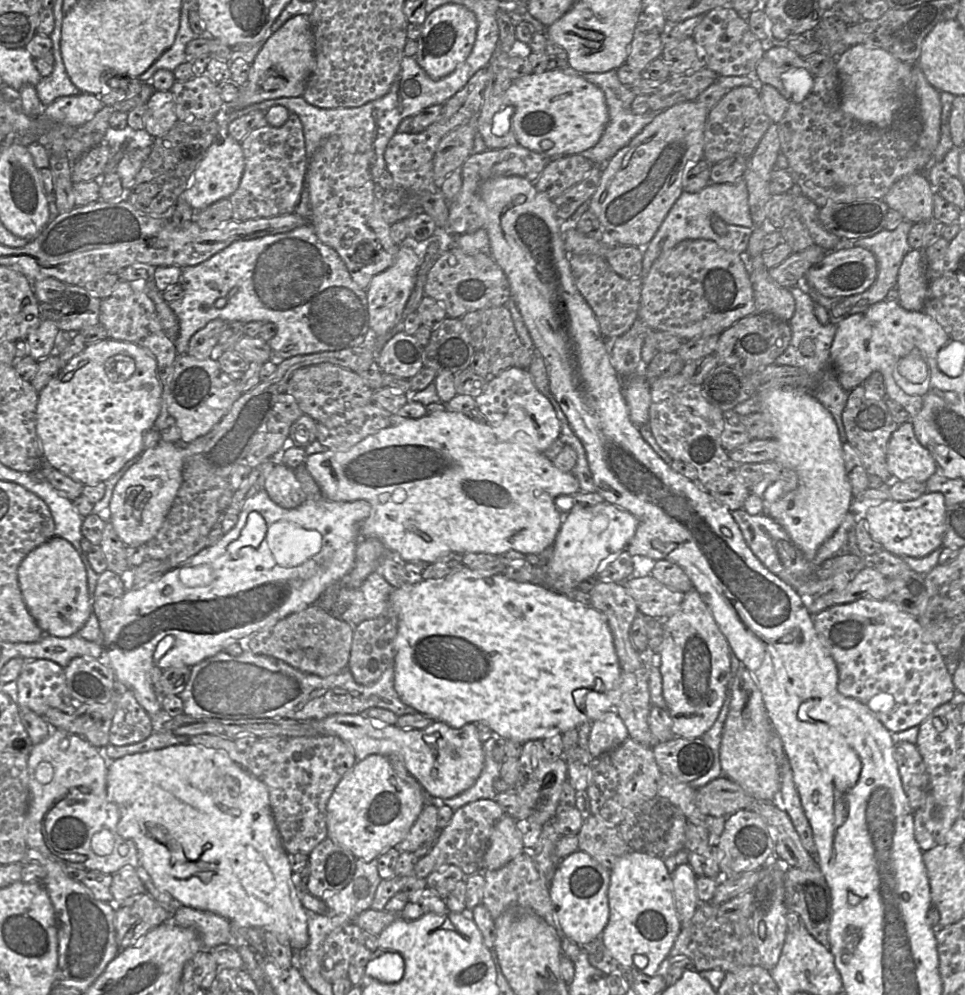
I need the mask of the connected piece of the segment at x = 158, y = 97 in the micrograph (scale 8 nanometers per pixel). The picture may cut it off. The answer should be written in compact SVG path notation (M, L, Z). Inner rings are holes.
M154 91L146 104L144 130L153 138L165 135L178 121L173 93Z

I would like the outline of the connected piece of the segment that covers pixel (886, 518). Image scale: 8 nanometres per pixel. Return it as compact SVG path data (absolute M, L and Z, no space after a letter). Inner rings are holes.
M925 492L920 497L909 501L888 499L876 506L871 506L864 519L871 537L878 541L883 549L899 557L924 557L942 546L946 519L945 497L942 492Z

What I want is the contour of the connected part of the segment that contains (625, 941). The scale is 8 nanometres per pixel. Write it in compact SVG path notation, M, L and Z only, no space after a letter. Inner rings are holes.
M627 852L610 870L607 896L609 920L601 934L605 947L621 965L650 977L657 975L682 929L664 860L649 853Z

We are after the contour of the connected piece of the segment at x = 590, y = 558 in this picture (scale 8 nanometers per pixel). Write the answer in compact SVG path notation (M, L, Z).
M605 500L592 507L572 509L563 519L551 557L545 564L547 587L554 591L569 591L588 577L597 575L613 553L626 549L637 525L635 516Z

